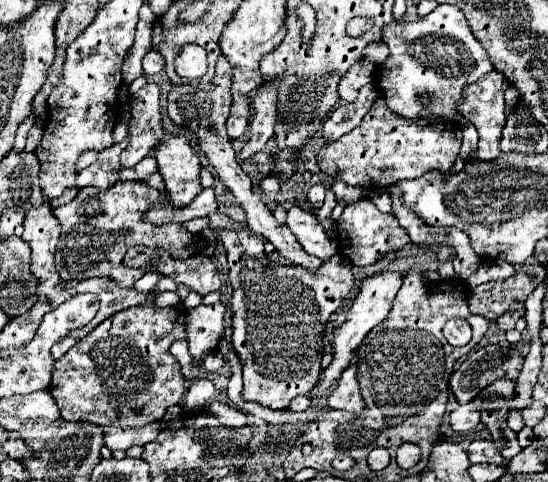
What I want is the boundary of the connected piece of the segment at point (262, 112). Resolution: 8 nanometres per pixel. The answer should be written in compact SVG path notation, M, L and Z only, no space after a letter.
M264 83L258 93L252 99L252 115L254 119L250 121L250 141L240 149L236 155L236 161L248 161L254 157L258 151L264 149L266 141L274 135L274 125L276 125L276 89L268 83Z

